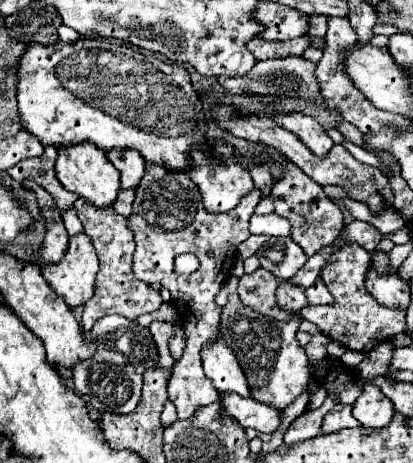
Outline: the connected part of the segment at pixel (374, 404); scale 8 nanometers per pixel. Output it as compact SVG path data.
M366 385L362 397L358 397L358 401L354 403L354 417L362 423L362 427L384 429L394 417L394 407L378 387Z

